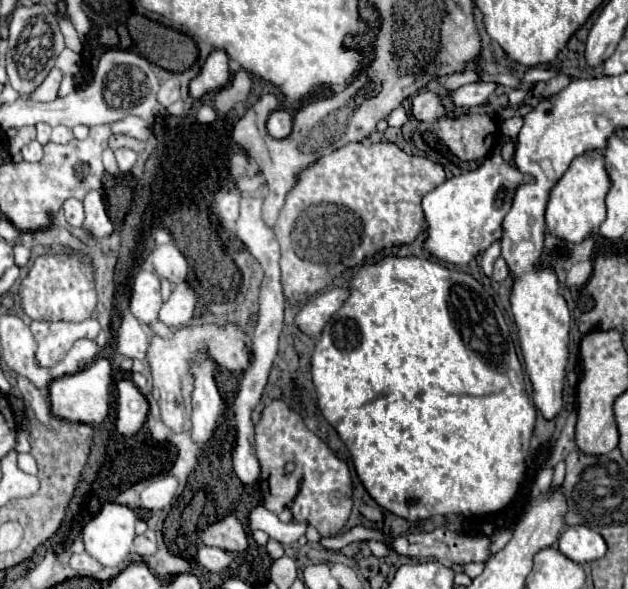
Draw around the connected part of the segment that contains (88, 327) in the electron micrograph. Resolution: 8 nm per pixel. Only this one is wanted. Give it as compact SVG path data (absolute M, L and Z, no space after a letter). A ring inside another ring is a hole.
M87 319L81 323L69 323L69 327L63 327L63 323L47 323L47 321L33 321L31 333L37 341L35 361L39 367L51 367L57 365L71 345L77 339L89 337L95 339L101 331L99 323L95 319Z

